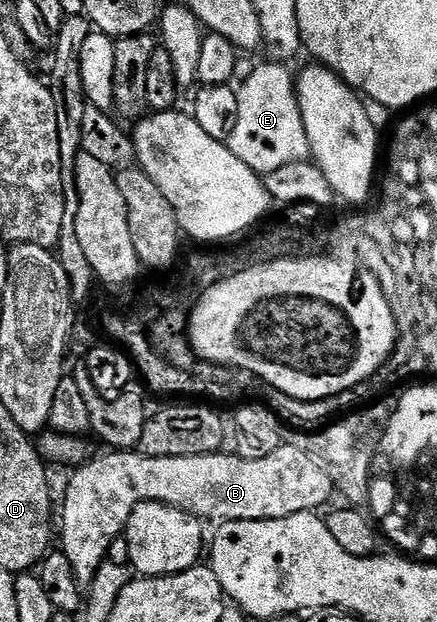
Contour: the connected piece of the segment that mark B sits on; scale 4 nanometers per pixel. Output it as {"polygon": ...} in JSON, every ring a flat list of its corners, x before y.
{"polygon":[[282,445,275,452,271,452,271,456,263,456,262,458,243,458,236,452,230,452,230,454,225,454,226,452,216,452,181,456,155,456,154,458,149,458,147,455,134,452,129,448,117,448,109,453,113,454,98,453,96,456,90,458,85,465,76,467,76,469,70,473,73,475,69,478,69,487,65,490,65,499,63,499,62,502,60,499,59,502,59,550,60,553,67,556,67,560,71,560,71,568,75,572,78,584,83,588,87,588,95,580,95,574,99,572,99,568,108,559,109,545,116,537,124,535,127,520,139,502,165,502,169,506,186,510,188,514,192,514,195,518,202,520,208,520,208,518,210,518,213,524,220,524,223,522,242,522,243,520,251,520,252,522,255,520,275,520,276,518,286,518,292,514,317,512,322,509,320,506,323,505,332,494,335,494,333,479,329,477,329,471,325,469,324,465,318,462,313,455,307,453,306,450,300,450,294,446]]}

